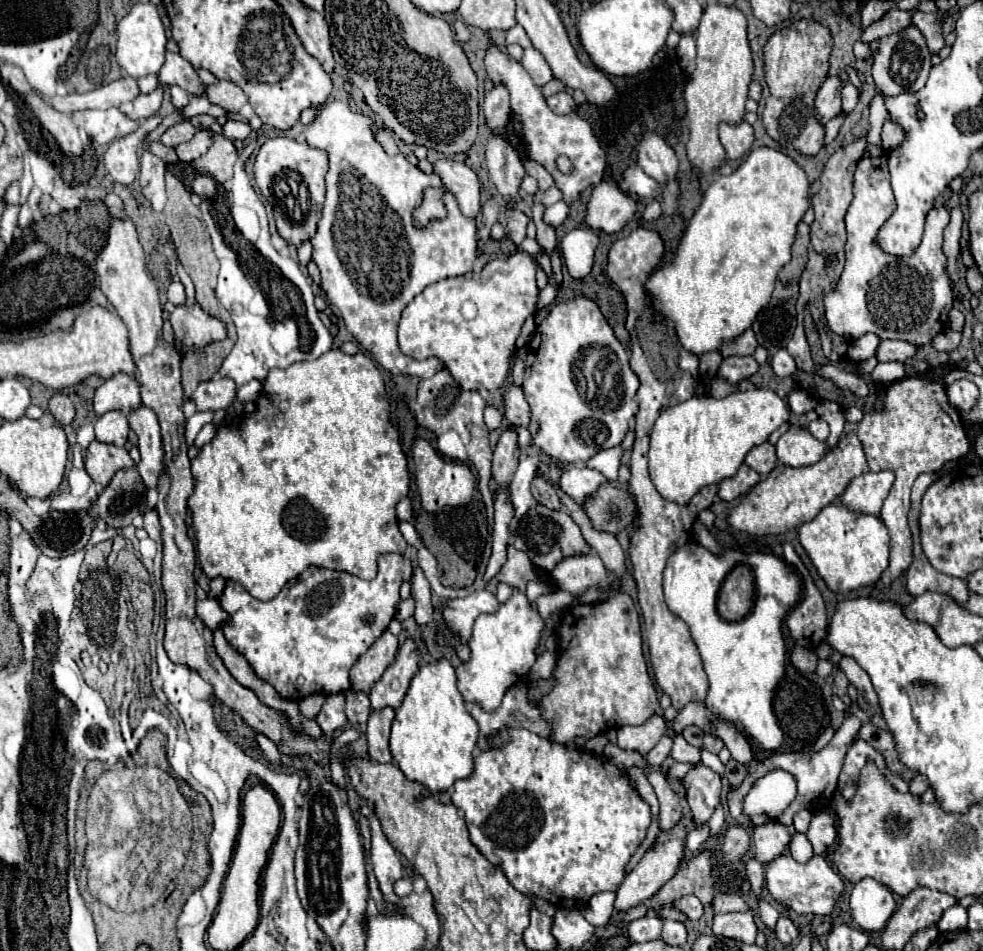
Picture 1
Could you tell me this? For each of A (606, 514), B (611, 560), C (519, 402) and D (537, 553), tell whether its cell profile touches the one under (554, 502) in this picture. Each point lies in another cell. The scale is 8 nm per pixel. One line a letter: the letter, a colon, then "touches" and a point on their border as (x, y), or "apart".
A: apart
B: touches (559, 496)
C: apart
D: touches (549, 508)

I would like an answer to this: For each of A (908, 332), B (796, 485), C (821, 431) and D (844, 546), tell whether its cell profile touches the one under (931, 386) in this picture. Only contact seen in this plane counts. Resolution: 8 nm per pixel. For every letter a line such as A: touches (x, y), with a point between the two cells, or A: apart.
A: apart
B: touches (863, 450)
C: apart
D: touches (890, 547)

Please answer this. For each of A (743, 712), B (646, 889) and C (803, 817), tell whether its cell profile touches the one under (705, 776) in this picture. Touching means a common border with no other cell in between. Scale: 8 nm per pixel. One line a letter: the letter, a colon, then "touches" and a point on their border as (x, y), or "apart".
A: apart
B: touches (691, 815)
C: apart

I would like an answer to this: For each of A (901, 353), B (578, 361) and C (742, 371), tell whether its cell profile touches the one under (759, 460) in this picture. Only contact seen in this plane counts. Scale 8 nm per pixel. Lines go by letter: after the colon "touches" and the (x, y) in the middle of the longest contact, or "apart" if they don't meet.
A: apart
B: apart
C: apart

